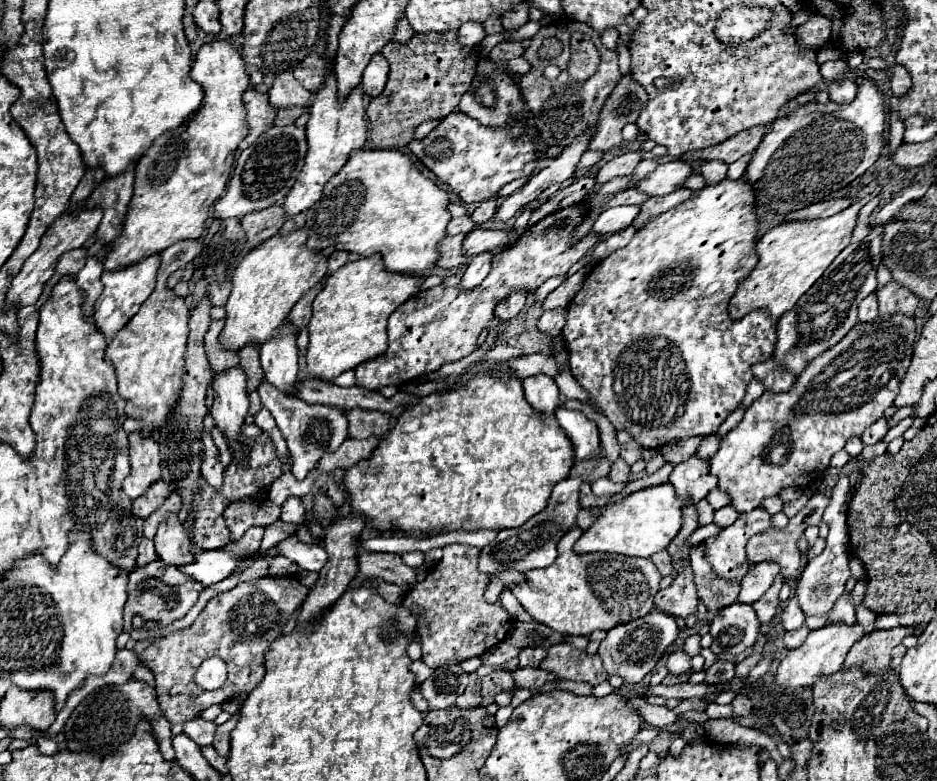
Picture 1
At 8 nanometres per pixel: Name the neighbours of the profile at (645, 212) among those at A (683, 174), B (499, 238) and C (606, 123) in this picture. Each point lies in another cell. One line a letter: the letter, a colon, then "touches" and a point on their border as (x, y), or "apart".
A: touches (668, 193)
B: apart
C: apart

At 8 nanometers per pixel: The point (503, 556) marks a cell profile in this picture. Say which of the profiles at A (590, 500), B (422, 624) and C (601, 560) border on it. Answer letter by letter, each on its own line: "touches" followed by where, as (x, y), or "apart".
A: touches (579, 491)
B: touches (477, 566)
C: touches (556, 552)

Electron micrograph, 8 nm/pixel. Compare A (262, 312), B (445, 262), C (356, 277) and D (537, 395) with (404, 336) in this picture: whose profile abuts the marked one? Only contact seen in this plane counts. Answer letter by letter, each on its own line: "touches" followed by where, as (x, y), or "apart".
A: apart
B: apart
C: touches (386, 331)
D: apart

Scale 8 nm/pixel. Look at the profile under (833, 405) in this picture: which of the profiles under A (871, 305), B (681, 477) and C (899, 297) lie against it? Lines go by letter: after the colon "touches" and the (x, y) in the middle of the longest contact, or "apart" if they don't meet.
A: touches (868, 321)
B: touches (712, 474)
C: touches (895, 314)

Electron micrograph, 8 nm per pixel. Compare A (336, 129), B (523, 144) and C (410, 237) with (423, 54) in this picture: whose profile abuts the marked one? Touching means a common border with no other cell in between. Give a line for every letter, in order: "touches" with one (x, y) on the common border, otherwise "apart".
A: touches (367, 125)
B: touches (448, 115)
C: touches (387, 149)

